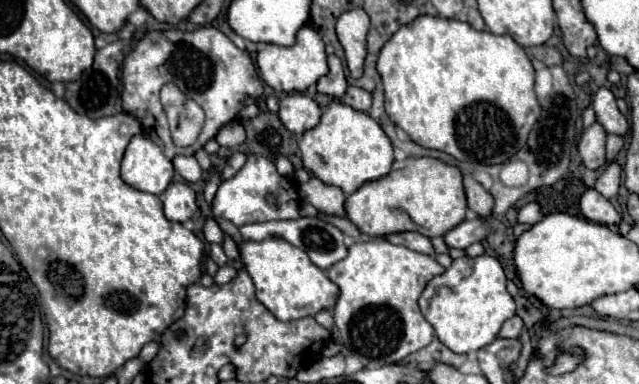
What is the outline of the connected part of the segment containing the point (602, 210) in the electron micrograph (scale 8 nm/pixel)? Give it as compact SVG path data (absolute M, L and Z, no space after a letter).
M586 190L580 200L580 210L590 222L604 224L608 228L616 228L622 220L622 216L614 210L608 198L600 196L596 190Z

